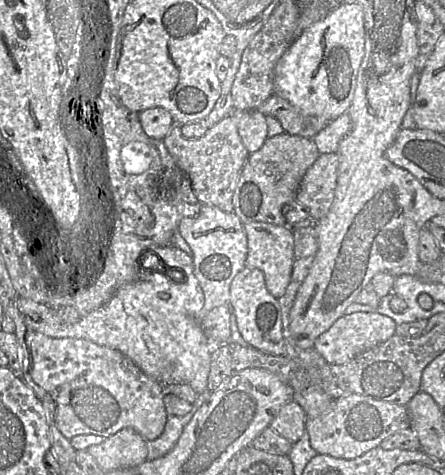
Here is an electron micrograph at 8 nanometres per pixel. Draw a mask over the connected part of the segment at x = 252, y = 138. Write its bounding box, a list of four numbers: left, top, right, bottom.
[237,110,268,153]

